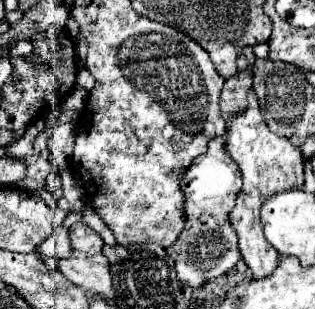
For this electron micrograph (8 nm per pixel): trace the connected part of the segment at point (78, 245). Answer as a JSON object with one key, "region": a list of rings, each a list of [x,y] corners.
{"region":[[[74,228],[72,232],[72,248],[78,250],[78,252],[84,252],[84,254],[102,254],[102,246],[104,246],[104,240],[92,230],[92,228]]]}

